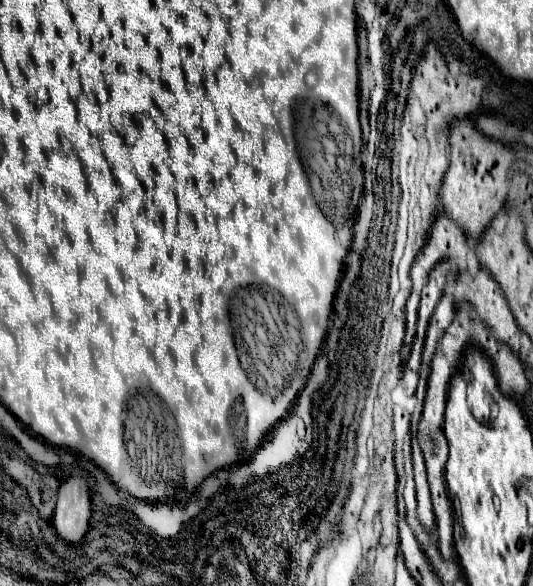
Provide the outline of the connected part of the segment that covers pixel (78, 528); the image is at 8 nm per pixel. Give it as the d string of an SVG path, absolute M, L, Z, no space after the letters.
M71 476L59 488L53 526L63 540L77 544L89 528L89 518L91 518L89 484L81 476Z

